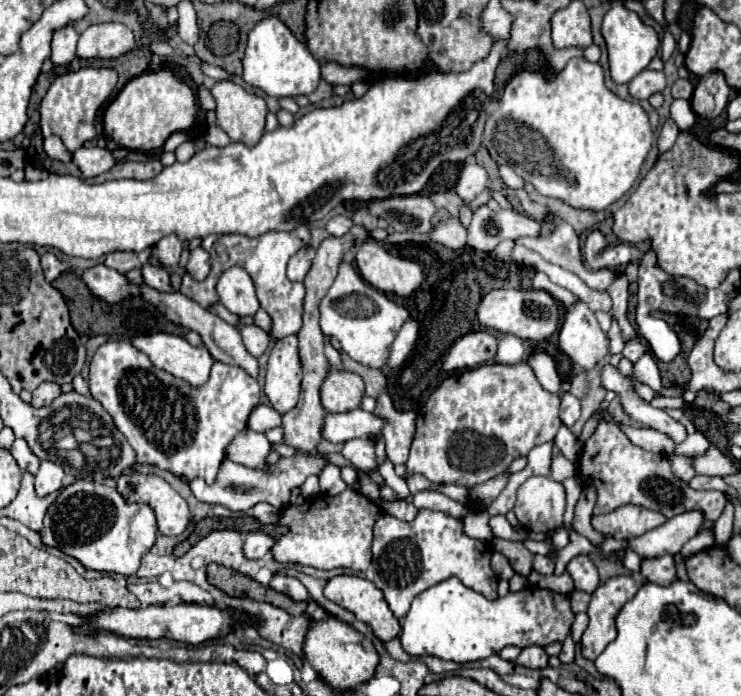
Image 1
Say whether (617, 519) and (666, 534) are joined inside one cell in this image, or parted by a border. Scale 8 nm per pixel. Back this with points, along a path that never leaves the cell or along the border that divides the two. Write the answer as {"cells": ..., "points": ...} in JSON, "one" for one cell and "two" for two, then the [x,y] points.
{"cells":"two","points":[[627,543],[632,538],[637,538],[650,530],[655,530],[658,526],[664,524],[668,518]]}

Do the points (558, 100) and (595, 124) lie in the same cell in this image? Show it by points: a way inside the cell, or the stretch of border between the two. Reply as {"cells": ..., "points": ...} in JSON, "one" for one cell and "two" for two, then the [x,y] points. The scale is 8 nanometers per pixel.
{"cells":"one","points":[[575,111]]}

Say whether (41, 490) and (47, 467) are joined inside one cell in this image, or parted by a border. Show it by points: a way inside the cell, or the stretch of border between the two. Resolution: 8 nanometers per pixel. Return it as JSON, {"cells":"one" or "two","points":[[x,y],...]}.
{"cells":"one","points":[[47,480]]}

